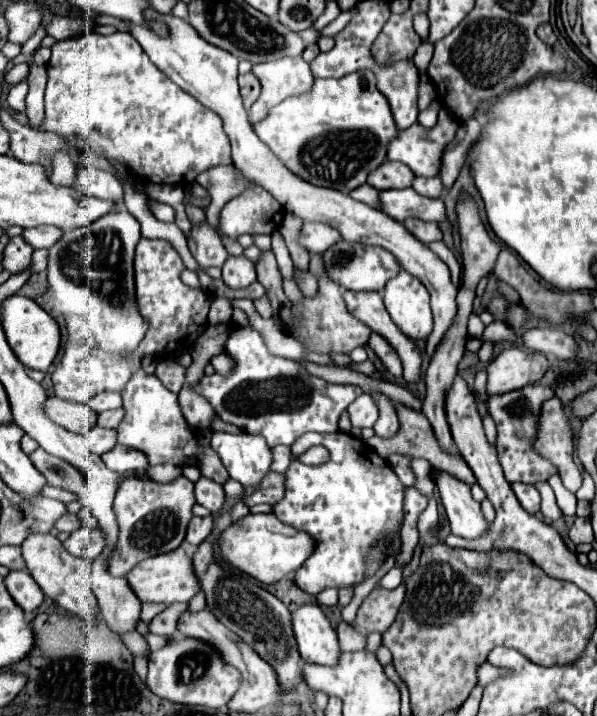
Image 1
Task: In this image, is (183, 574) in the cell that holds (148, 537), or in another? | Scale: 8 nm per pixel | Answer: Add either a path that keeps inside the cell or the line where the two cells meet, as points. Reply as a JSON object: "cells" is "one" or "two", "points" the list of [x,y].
{"cells":"two","points":[[124,577],[143,560],[172,552],[183,546]]}

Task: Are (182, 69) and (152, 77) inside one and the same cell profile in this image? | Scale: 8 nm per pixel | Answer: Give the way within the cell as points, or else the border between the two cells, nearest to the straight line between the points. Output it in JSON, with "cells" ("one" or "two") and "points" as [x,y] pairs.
{"cells":"two","points":[[137,41],[157,68],[160,68],[175,84],[178,84],[187,94],[194,96],[202,104]]}

